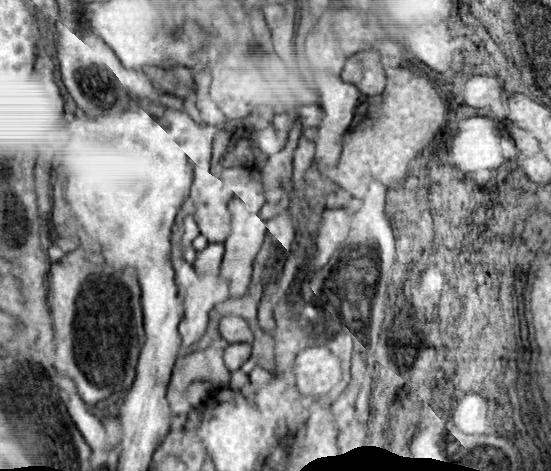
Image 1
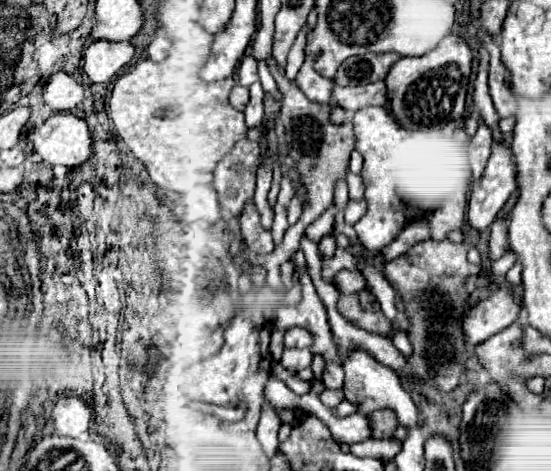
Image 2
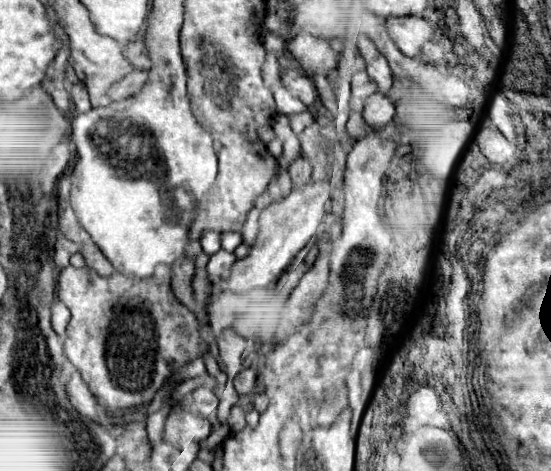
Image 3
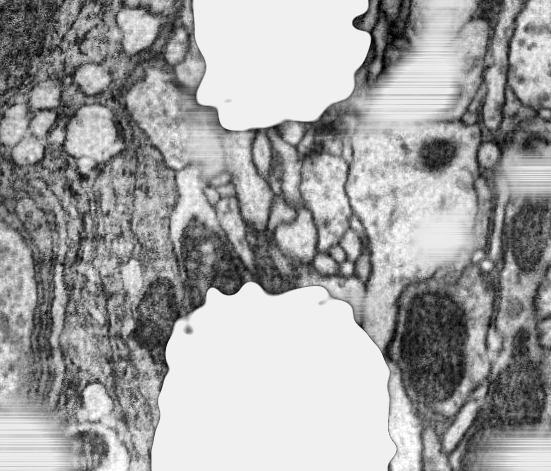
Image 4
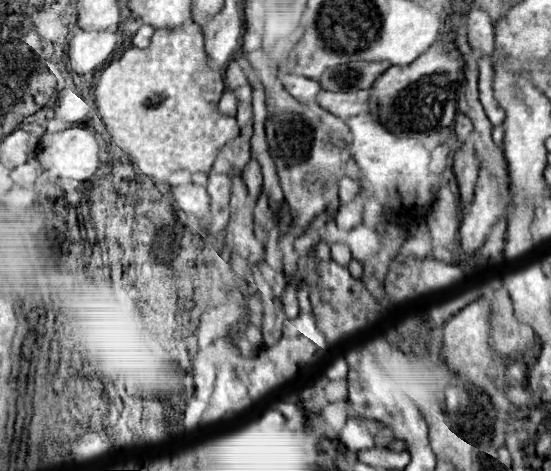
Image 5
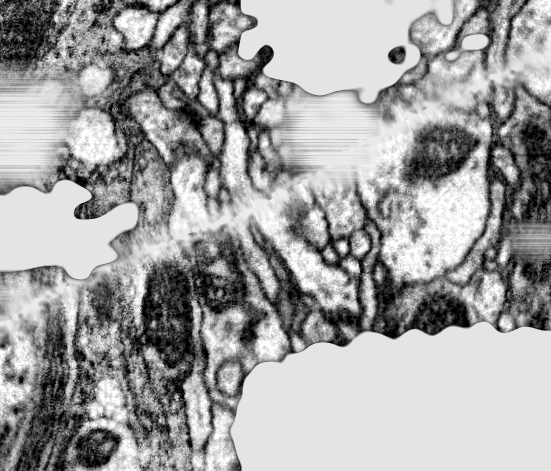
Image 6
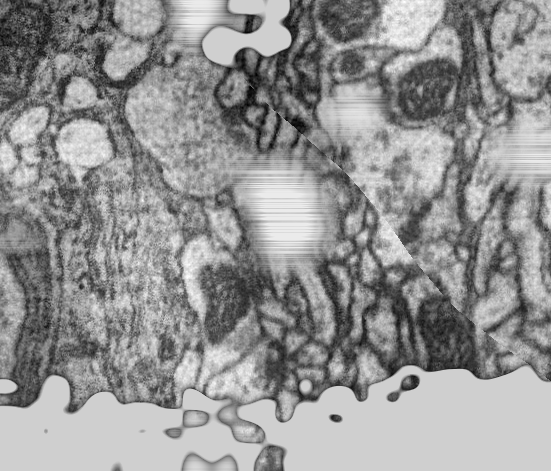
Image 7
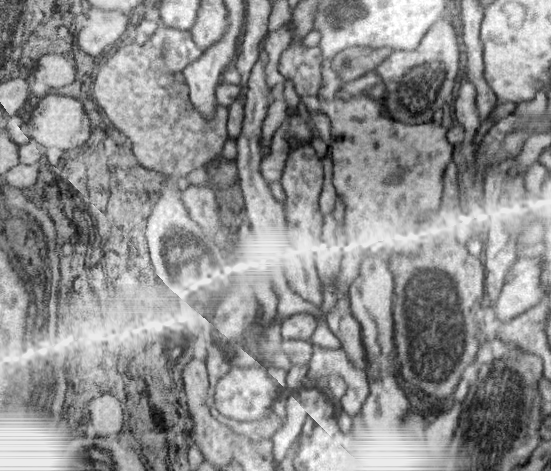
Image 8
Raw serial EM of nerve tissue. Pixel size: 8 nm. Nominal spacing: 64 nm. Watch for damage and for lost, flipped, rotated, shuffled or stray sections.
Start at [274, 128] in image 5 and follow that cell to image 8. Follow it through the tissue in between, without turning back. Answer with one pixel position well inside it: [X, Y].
[298, 128]

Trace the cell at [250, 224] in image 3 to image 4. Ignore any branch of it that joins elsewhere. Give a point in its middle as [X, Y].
[298, 242]

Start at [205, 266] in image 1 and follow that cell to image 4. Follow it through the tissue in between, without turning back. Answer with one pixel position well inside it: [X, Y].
[323, 262]

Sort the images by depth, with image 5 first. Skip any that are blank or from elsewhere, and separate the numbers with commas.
5, 2, 7, 8, 1, 4, 6, 3

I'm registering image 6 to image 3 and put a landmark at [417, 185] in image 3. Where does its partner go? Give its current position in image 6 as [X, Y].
[138, 172]

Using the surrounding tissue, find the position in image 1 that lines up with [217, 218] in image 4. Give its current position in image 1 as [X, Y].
[345, 229]

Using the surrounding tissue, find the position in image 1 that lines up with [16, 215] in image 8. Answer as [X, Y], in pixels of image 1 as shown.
[549, 212]

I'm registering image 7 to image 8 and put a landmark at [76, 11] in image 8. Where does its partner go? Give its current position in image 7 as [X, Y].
[108, 32]

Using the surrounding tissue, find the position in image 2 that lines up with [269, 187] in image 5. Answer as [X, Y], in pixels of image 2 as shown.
[279, 183]

